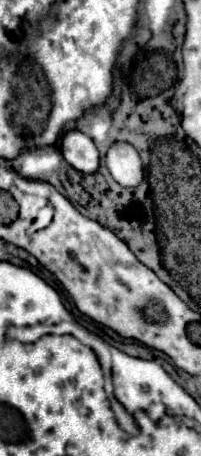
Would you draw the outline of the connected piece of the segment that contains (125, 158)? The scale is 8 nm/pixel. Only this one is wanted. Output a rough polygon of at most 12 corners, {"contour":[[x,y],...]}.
{"contour":[[128,142],[106,152],[112,178],[126,188],[138,186],[144,164]]}

